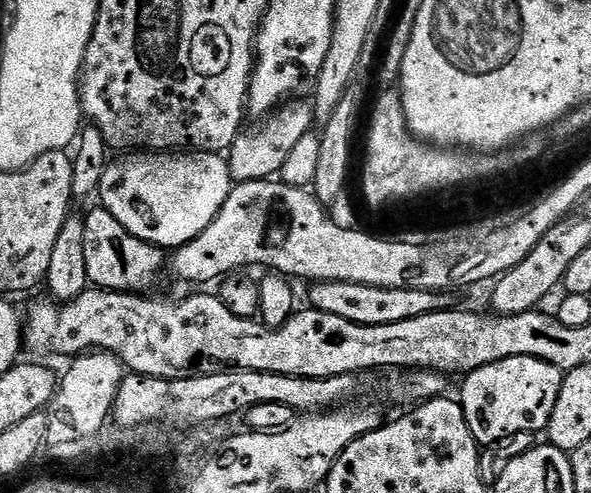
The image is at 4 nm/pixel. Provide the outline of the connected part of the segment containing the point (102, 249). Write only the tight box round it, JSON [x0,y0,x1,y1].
[85,208,165,292]

